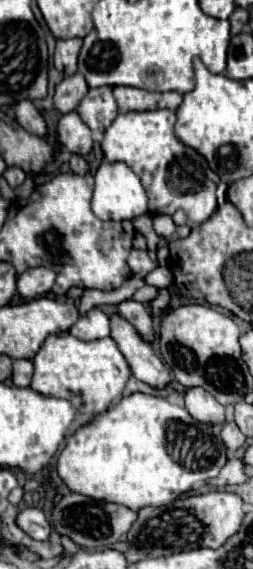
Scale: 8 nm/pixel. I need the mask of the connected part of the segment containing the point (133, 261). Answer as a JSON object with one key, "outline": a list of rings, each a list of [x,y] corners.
{"outline":[[[132,248],[127,263],[131,269],[133,276],[144,278],[157,266],[157,262],[153,262],[149,258],[148,251]]]}

